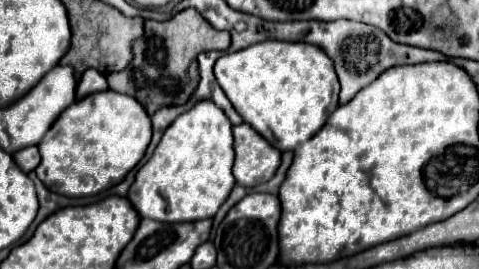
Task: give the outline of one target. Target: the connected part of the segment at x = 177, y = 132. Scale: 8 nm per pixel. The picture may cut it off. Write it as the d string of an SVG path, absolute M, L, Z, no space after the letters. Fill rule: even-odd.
M199 101L193 109L175 119L175 123L171 123L171 127L163 133L153 157L137 171L135 183L129 187L127 199L143 219L155 219L161 223L193 223L201 219L211 219L215 217L217 209L225 203L231 189L235 187L231 167L233 167L231 123L227 123L227 117L219 111L219 107L213 101Z

